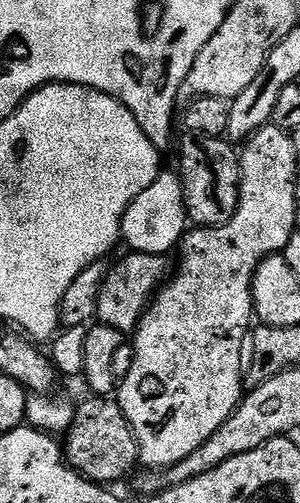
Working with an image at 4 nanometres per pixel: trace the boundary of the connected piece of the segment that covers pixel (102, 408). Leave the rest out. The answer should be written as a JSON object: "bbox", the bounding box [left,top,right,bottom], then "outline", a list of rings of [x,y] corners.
{"bbox":[62,397,140,485],"outline":[[[88,397],[76,408],[73,423],[62,439],[64,458],[76,472],[92,483],[112,485],[124,479],[140,463],[140,450],[119,402],[112,397]]]}

